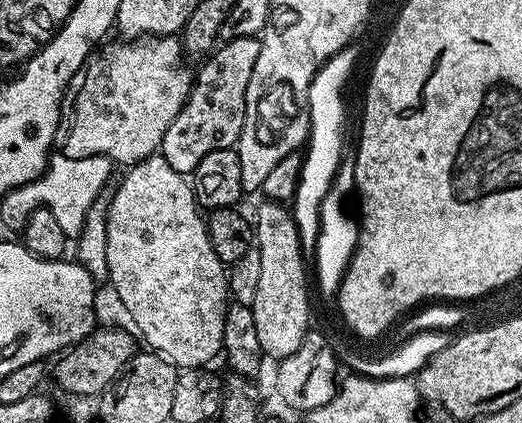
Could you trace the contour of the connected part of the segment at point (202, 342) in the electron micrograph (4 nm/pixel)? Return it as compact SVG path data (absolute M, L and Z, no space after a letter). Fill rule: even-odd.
M163 156L134 162L123 173L116 195L108 202L107 281L112 282L117 300L132 317L131 325L149 351L168 359L181 371L207 367L207 362L224 349L224 321L230 291L225 263L214 252L193 183L185 175L174 172Z

